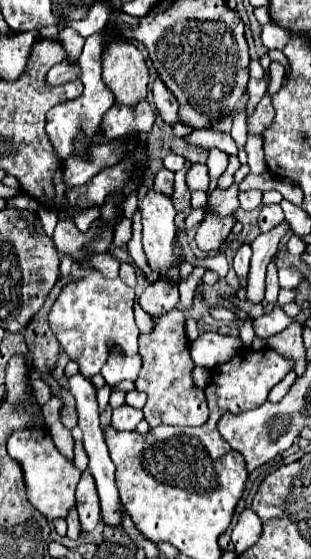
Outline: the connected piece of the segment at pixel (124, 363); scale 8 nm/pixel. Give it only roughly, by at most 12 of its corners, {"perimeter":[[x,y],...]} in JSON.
{"perimeter":[[110,351],[100,373],[108,385],[138,379],[140,355]]}

